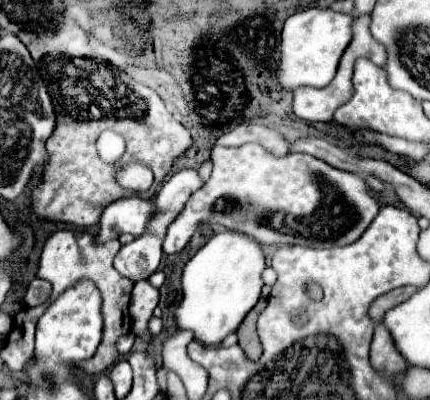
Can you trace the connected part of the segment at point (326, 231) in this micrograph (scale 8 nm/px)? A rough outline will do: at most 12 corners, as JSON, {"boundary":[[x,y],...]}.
{"boundary":[[256,143],[212,149],[212,175],[168,227],[266,245],[354,243],[380,205],[366,181]]}

